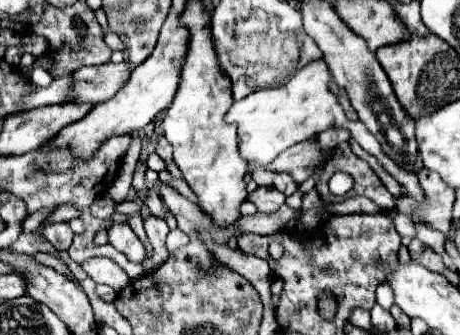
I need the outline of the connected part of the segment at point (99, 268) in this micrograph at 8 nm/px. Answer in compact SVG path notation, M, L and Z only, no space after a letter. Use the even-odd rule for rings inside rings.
M95 257L89 259L87 263L81 265L85 269L85 273L95 281L95 283L103 283L113 287L115 291L121 291L123 287L127 287L129 277L127 273L111 259L103 259L103 257Z

